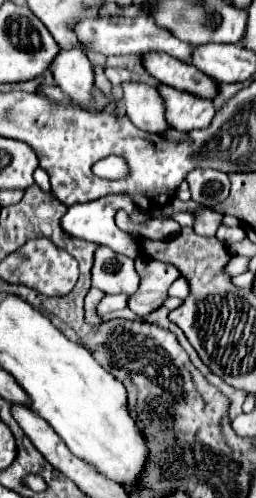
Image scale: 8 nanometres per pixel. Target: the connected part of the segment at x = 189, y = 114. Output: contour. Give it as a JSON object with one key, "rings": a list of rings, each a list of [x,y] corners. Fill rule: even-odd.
{"rings":[[[158,85],[158,93],[162,95],[164,107],[166,107],[166,121],[176,131],[194,131],[194,129],[206,129],[214,119],[214,105],[212,101],[200,99],[192,93],[178,91],[170,85]]]}

